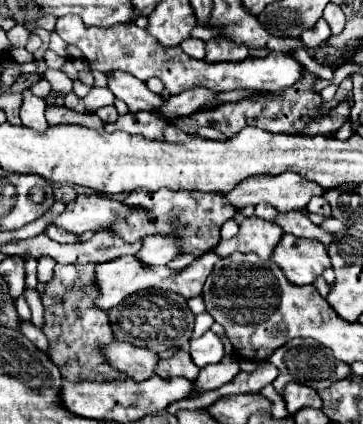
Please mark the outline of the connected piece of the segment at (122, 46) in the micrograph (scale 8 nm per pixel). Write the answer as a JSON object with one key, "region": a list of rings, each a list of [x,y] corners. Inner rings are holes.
{"region":[[[63,16],[57,18],[55,32],[67,44],[77,46],[83,52],[83,58],[87,60],[91,70],[99,70],[103,74],[109,74],[111,70],[123,70],[143,82],[147,82],[151,76],[157,76],[159,80],[163,80],[165,90],[173,96],[195,86],[205,86],[215,92],[245,88],[257,92],[277,92],[293,86],[301,78],[301,64],[291,54],[285,56],[283,52],[271,52],[267,58],[249,56],[243,62],[209,64],[207,60],[193,60],[179,46],[169,50],[161,48],[143,28],[137,28],[135,24],[117,24],[113,28],[89,28],[81,22],[79,16]]]}

